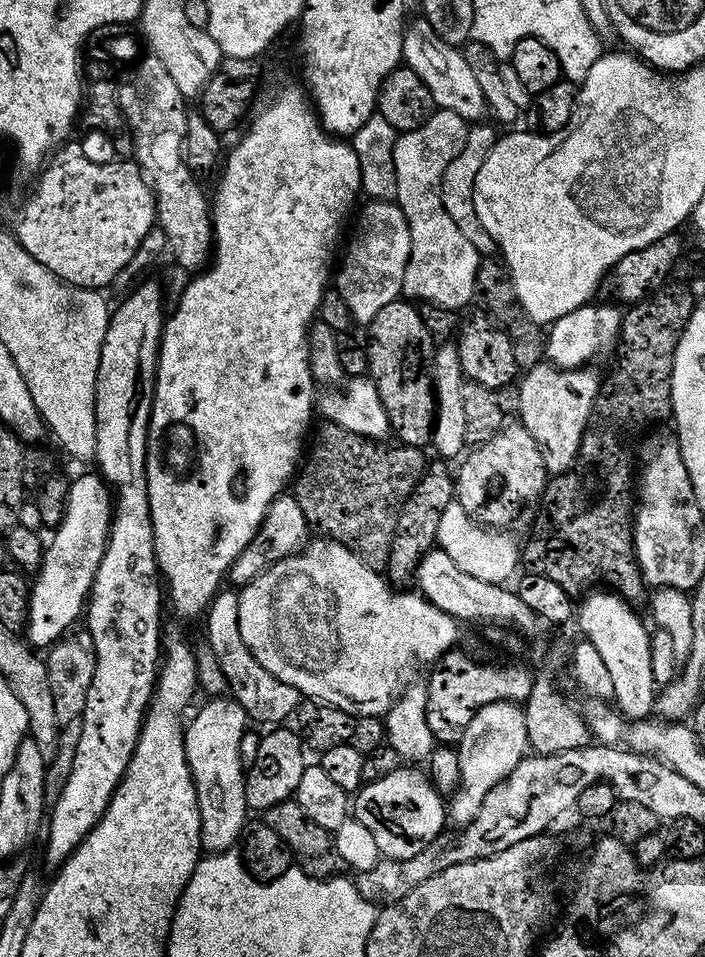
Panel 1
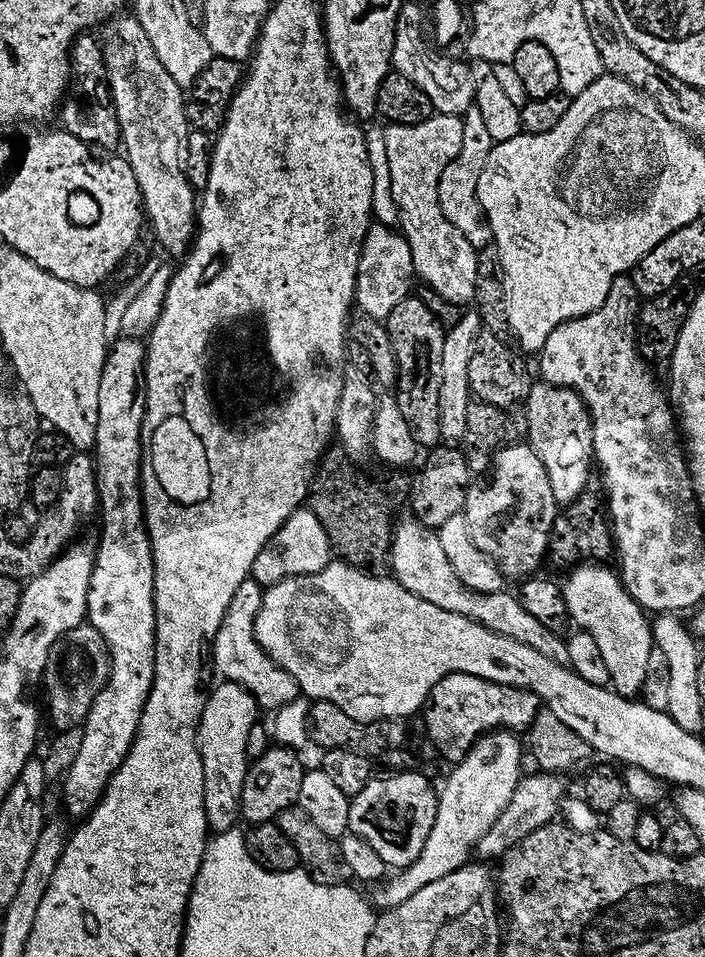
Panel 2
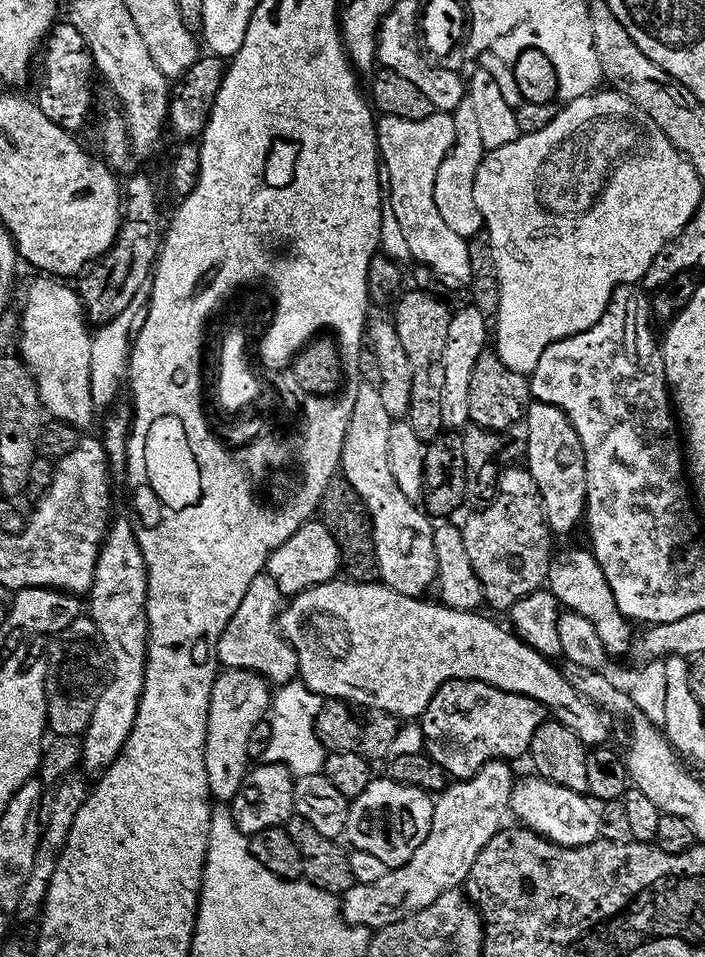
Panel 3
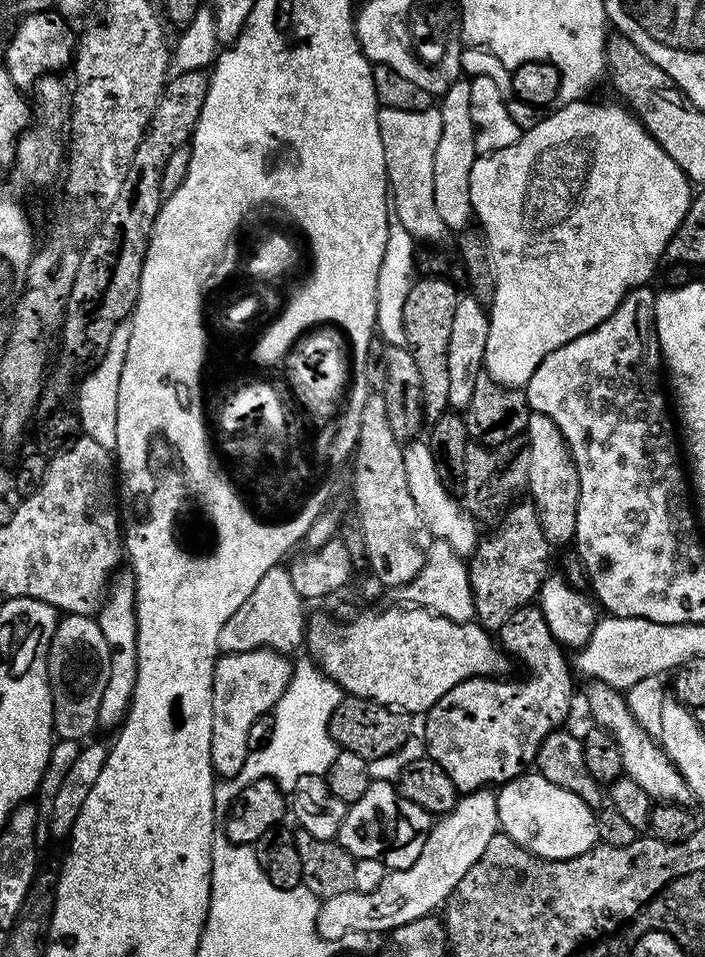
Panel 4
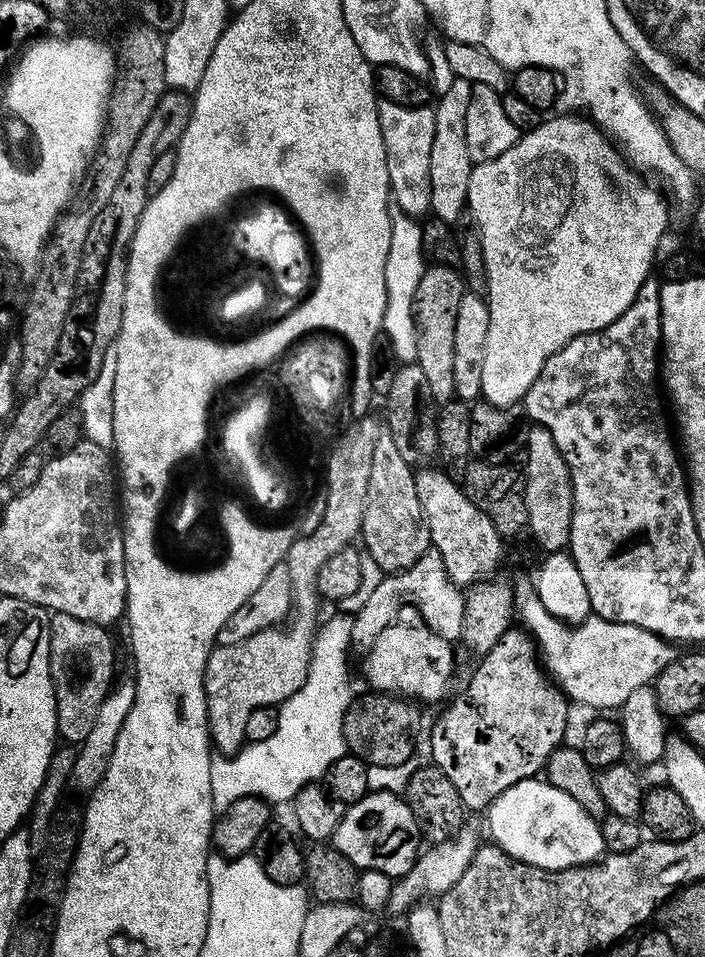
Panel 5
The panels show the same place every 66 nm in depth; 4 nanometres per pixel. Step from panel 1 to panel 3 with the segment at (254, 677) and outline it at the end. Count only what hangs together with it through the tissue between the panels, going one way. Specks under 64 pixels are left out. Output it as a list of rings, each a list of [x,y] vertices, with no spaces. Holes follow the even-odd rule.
[[[267,571],[259,572],[246,586],[238,610],[226,622],[216,643],[216,659],[225,669],[237,668],[247,672],[257,672],[269,685],[281,686],[297,679],[300,667],[294,650],[280,635],[278,617],[282,607],[282,593],[279,586],[270,578]]]

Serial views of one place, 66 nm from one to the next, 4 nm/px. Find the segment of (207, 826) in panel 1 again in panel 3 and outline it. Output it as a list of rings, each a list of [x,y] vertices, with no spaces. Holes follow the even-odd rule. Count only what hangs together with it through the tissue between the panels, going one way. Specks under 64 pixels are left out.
[[[229,668],[217,675],[210,690],[204,747],[206,782],[209,793],[217,801],[231,802],[236,791],[242,786],[244,775],[250,767],[250,730],[254,730],[254,726],[258,726],[258,722],[269,715],[272,701],[273,693],[268,681],[262,679],[257,672]]]

